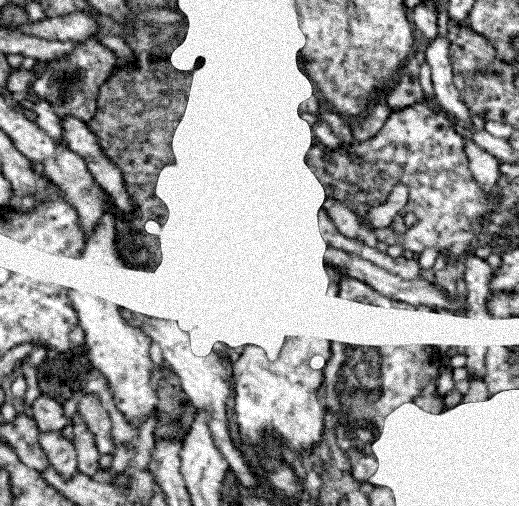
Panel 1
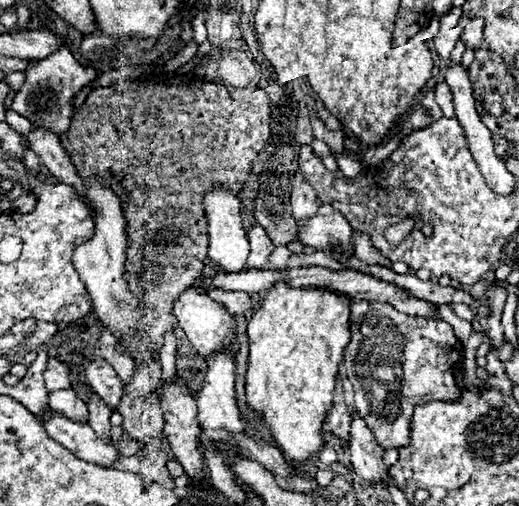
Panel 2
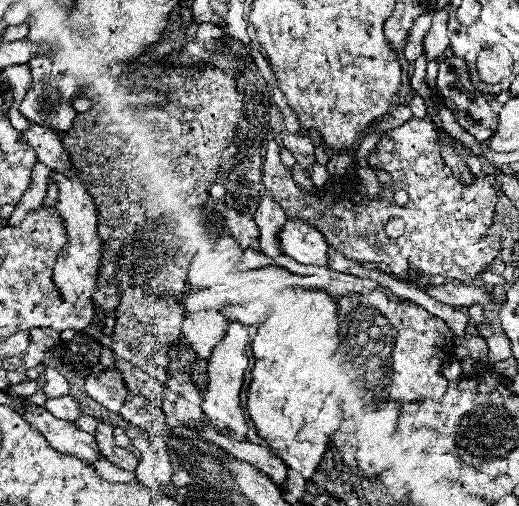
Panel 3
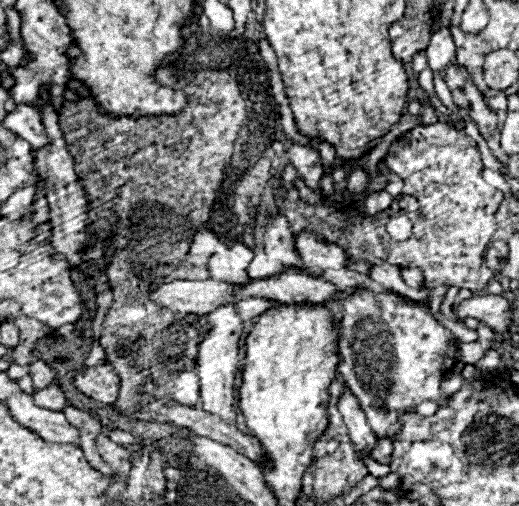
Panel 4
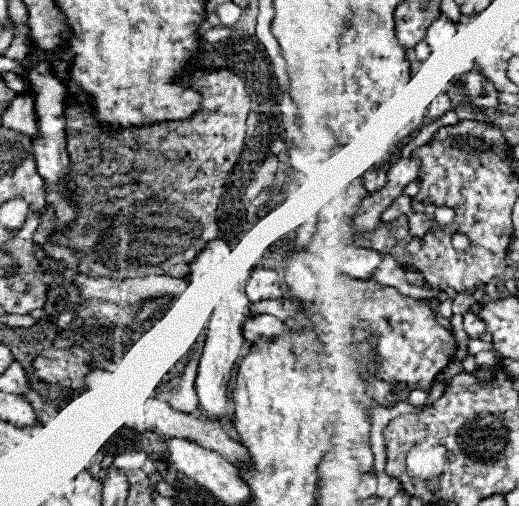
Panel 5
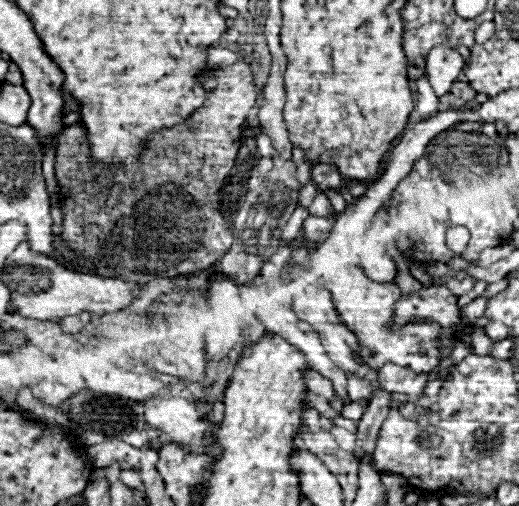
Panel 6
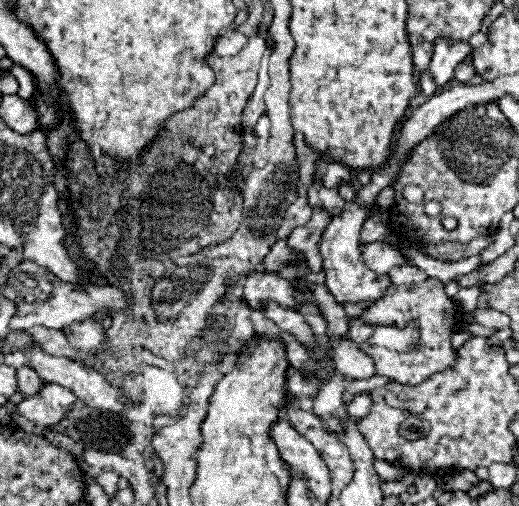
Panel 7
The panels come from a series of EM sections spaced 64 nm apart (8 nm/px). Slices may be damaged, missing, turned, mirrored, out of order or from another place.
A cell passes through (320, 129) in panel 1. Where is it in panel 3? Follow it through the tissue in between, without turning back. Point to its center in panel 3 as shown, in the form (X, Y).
(319, 176)

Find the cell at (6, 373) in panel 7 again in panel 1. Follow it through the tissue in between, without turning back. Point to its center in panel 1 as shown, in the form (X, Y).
(48, 414)

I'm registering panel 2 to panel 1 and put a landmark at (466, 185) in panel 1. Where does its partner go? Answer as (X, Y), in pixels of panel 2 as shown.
(482, 204)

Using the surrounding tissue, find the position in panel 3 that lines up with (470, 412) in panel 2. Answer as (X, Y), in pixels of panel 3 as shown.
(463, 407)

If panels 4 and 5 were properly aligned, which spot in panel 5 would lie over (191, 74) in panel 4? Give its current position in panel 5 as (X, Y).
(197, 76)

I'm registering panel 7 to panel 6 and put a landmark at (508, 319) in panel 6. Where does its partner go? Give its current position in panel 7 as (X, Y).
(499, 307)

